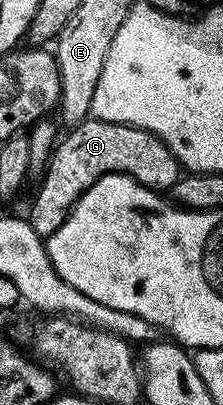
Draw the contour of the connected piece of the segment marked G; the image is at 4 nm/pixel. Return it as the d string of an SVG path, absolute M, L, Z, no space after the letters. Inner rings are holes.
M95 116L76 123L67 131L68 135L61 137L55 144L55 149L48 161L47 169L39 179L40 187L32 198L32 207L26 211L28 222L38 232L38 236L47 239L68 219L68 213L74 208L74 204L92 187L102 176L107 174L128 174L138 184L157 192L171 191L172 186L182 176L180 161L170 152L170 148L158 136L154 136L149 130L143 130L137 126L128 126L125 122L107 122Z

